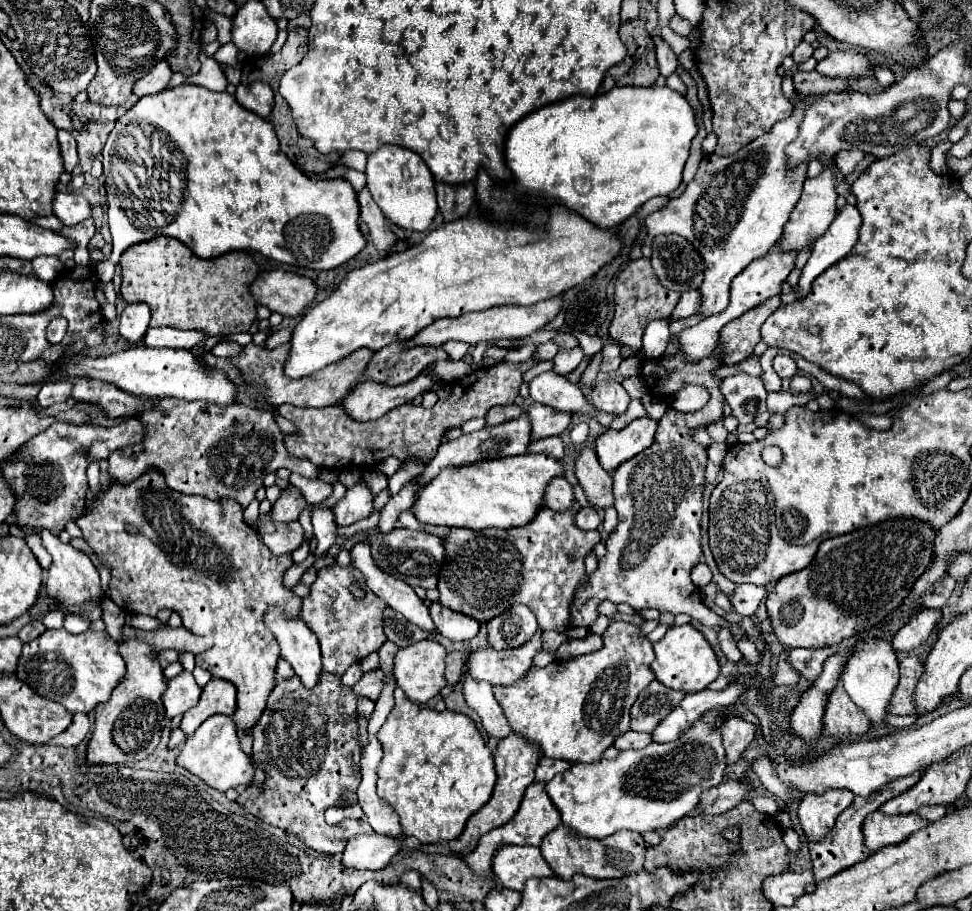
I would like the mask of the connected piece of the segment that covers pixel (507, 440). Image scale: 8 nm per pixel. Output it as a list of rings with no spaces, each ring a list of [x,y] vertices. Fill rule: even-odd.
[[[523,413],[519,419],[513,419],[509,423],[503,423],[503,425],[497,425],[497,427],[483,427],[481,431],[469,433],[469,435],[461,435],[455,441],[443,443],[439,447],[435,459],[413,481],[415,481],[417,489],[421,489],[447,467],[461,467],[461,465],[471,465],[471,463],[477,463],[477,461],[489,461],[489,459],[499,459],[499,457],[509,457],[509,455],[521,455],[521,453],[527,451],[529,441],[531,441],[529,439],[529,419]]]

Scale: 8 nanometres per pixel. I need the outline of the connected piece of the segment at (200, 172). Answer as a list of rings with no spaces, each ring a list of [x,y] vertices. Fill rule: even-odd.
[[[179,85],[179,87],[169,87],[163,89],[159,93],[153,93],[149,97],[141,97],[113,127],[113,131],[109,133],[109,139],[101,151],[103,157],[103,177],[105,177],[105,191],[107,191],[107,217],[109,217],[109,227],[111,227],[111,237],[113,237],[113,253],[111,253],[111,261],[119,263],[119,257],[127,251],[127,247],[133,247],[141,241],[149,241],[153,237],[159,235],[169,235],[179,239],[181,243],[185,243],[197,257],[201,259],[213,259],[219,255],[225,255],[229,251],[257,251],[269,259],[281,261],[281,263],[289,263],[289,265],[297,265],[297,267],[309,267],[309,269],[335,269],[339,265],[343,265],[347,259],[355,257],[363,247],[365,247],[365,237],[359,231],[357,219],[359,219],[359,203],[357,203],[357,195],[351,187],[349,181],[345,179],[309,179],[307,175],[303,175],[291,161],[289,157],[279,149],[279,141],[277,135],[273,131],[273,125],[259,117],[253,115],[251,111],[245,111],[245,107],[241,107],[237,103],[237,99],[229,93],[213,93],[201,85]],[[127,169],[135,169],[135,173],[127,173]],[[131,183],[133,187],[137,187],[139,195],[133,195],[131,187],[127,185]]]

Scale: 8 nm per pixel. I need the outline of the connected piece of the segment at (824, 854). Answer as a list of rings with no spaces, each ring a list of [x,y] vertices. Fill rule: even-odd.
[[[921,773],[909,775],[909,777],[901,777],[901,779],[895,779],[895,781],[887,783],[881,791],[873,793],[873,795],[867,797],[867,799],[855,797],[853,803],[837,817],[837,823],[835,823],[833,831],[831,831],[821,843],[817,843],[817,845],[815,845],[815,843],[809,843],[809,853],[811,853],[813,869],[821,869],[821,871],[817,873],[817,875],[819,875],[819,883],[821,883],[823,879],[833,877],[833,875],[835,875],[835,869],[837,869],[837,873],[839,873],[839,871],[843,871],[843,869],[847,869],[847,867],[851,867],[851,865],[855,865],[855,863],[859,863],[859,861],[865,861],[865,859],[869,857],[871,851],[863,845],[863,835],[861,835],[863,819],[865,819],[869,813],[877,811],[885,801],[889,801],[889,799],[905,793],[905,791],[907,791],[909,787],[913,787],[919,779],[921,779]]]

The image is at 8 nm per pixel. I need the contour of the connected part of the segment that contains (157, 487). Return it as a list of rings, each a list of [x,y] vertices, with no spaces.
[[[149,467],[129,485],[111,481],[99,497],[91,499],[81,517],[75,521],[83,531],[89,547],[111,565],[109,597],[121,609],[155,617],[161,609],[173,609],[181,615],[183,627],[195,635],[215,637],[211,653],[195,655],[197,665],[213,677],[231,681],[237,687],[237,711],[233,715],[239,729],[249,729],[261,717],[267,697],[275,687],[275,665],[279,659],[279,643],[263,625],[263,615],[271,605],[283,607],[287,615],[301,613],[301,597],[283,587],[281,577],[293,565],[291,555],[273,555],[253,527],[243,521],[243,507],[235,499],[209,501],[205,497],[183,495],[167,487],[157,467]]]

